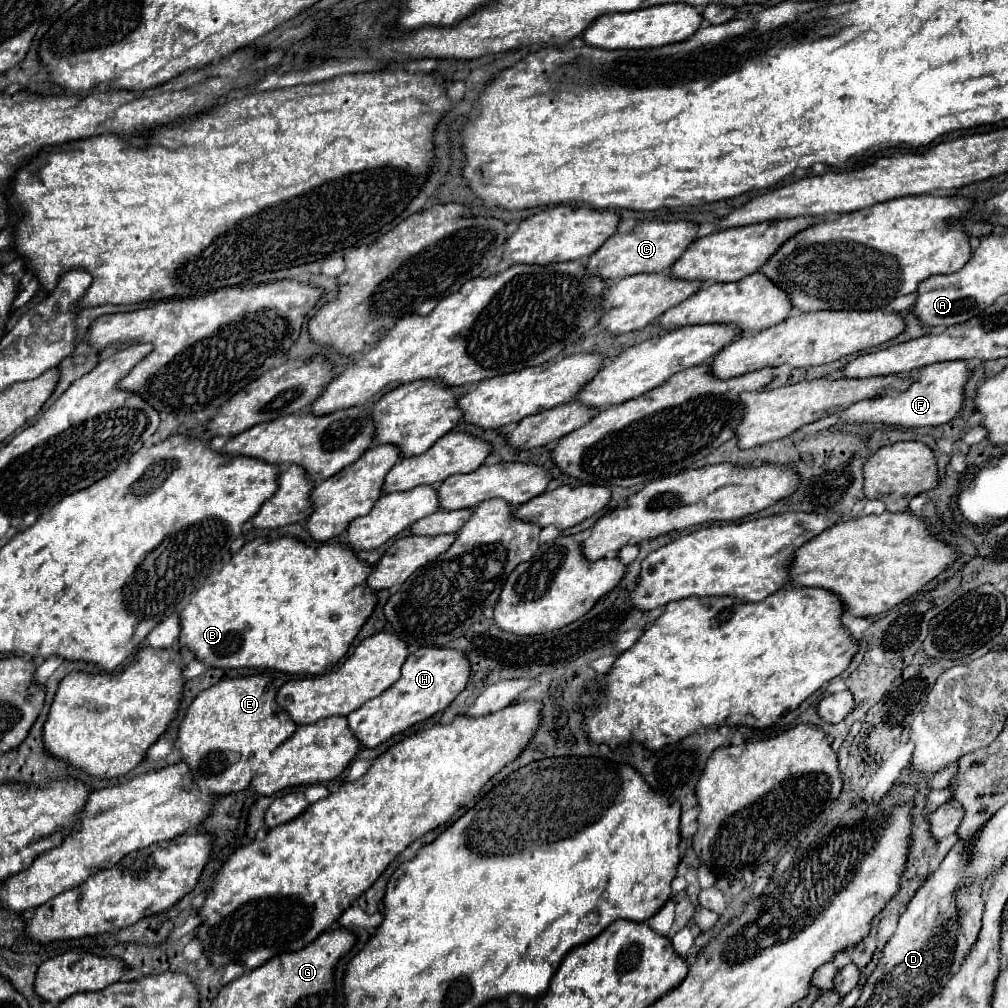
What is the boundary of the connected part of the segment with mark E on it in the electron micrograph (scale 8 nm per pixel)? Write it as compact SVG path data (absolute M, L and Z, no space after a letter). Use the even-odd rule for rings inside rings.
M254 674L218 682L188 706L178 726L176 746L200 790L226 796L244 790L258 762L292 736L296 726L276 704L276 682L270 674Z

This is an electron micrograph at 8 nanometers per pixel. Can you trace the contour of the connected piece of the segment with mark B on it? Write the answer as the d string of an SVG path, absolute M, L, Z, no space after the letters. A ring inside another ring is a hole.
M292 536L276 540L254 538L222 570L212 572L180 612L178 642L212 668L258 668L304 676L332 672L376 606L376 594L366 588L366 576L370 572L372 568L368 564L340 544L320 544L314 548Z

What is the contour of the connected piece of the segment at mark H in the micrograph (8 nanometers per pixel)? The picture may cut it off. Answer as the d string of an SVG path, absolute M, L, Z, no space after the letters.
M420 648L406 658L402 676L396 684L346 716L348 728L358 738L362 748L376 748L392 736L444 710L464 690L468 676L470 664L464 654L446 648Z

